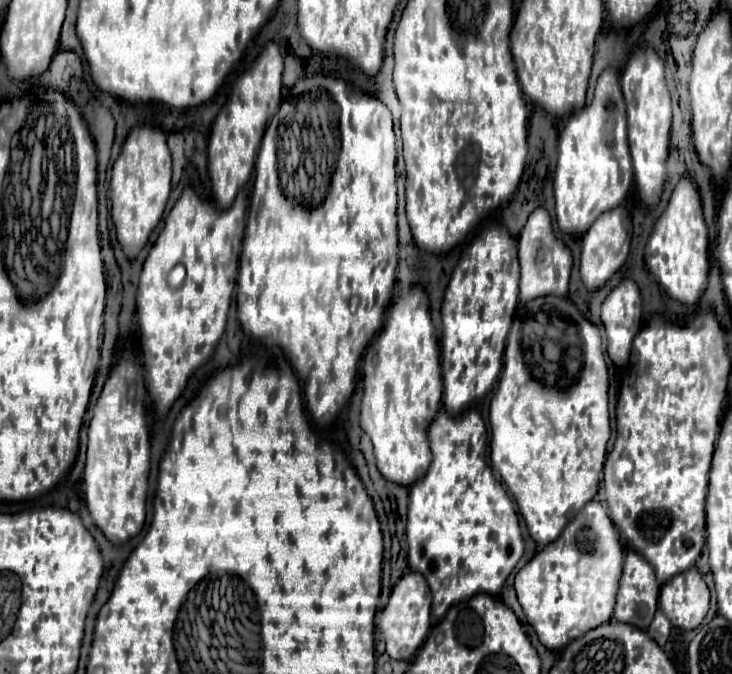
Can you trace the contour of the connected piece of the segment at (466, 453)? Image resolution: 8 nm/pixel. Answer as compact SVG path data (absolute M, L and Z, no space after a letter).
M474 409L458 417L450 417L446 411L440 411L428 429L428 435L432 463L428 473L408 489L410 503L406 537L410 547L408 565L412 571L422 573L422 577L426 579L432 591L432 615L436 621L440 621L452 605L458 605L458 601L464 601L466 597L474 597L478 593L492 597L498 595L504 581L524 553L524 539L520 533L516 509L488 465L486 427L480 415Z

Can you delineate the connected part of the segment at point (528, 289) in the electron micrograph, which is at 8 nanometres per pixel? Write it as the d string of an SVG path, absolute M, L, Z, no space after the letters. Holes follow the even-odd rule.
M538 207L526 221L518 239L518 261L520 261L520 301L532 301L534 297L546 297L546 293L566 295L568 279L572 271L570 249L554 237L550 215L544 207ZM538 253L542 259L538 261Z

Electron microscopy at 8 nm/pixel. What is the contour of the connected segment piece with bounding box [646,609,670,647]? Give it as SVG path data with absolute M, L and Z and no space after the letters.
M658 609L656 615L654 615L654 621L652 625L648 627L646 631L660 647L664 647L664 643L668 641L668 635L670 635L670 621L664 617L664 613Z

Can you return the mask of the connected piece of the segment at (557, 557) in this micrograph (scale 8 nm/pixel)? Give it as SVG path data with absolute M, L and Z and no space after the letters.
M590 501L566 525L556 543L536 553L516 573L516 595L538 641L548 651L562 651L570 641L612 619L618 581L622 577L624 551L616 529L598 501Z

